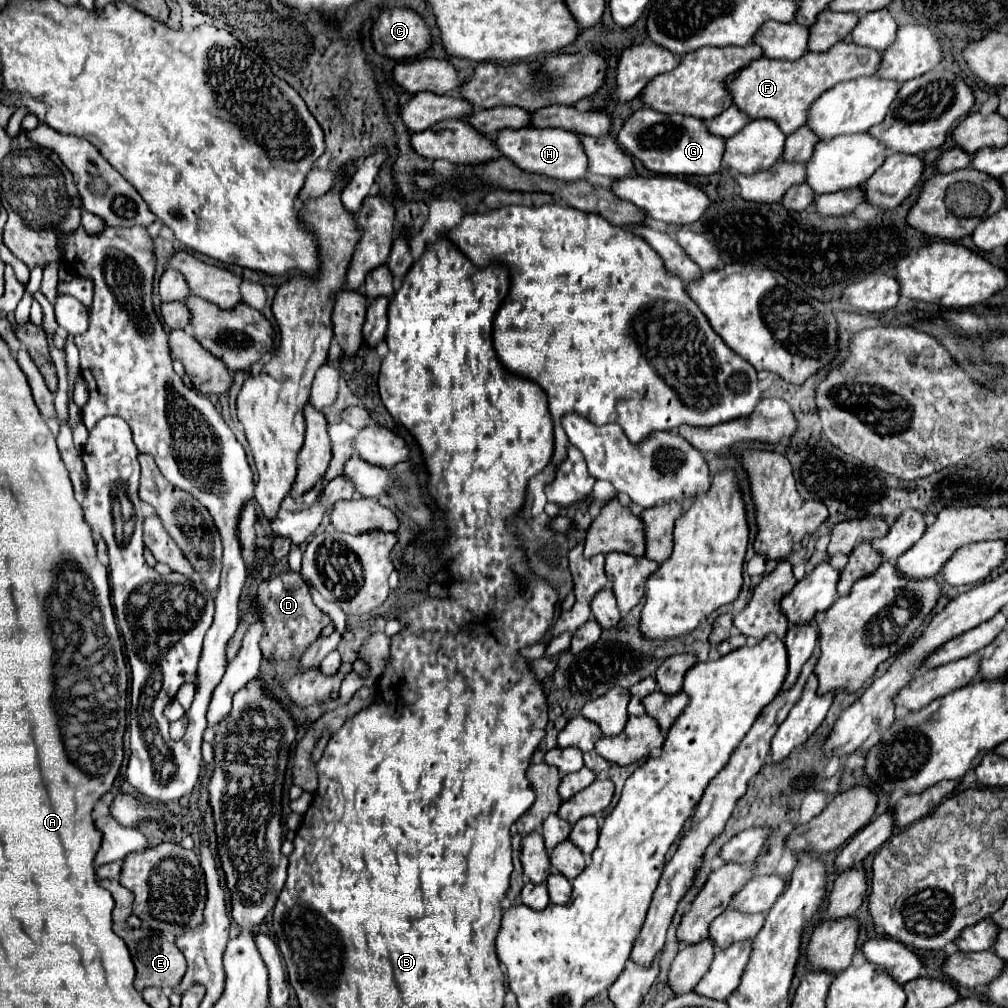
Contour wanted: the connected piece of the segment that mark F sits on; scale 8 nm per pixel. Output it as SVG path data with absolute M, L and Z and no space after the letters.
M836 43L832 45L826 53L804 53L800 59L796 61L774 61L774 59L766 59L760 57L756 61L752 61L748 67L740 69L738 73L732 73L726 77L726 91L732 97L732 105L740 107L740 111L748 117L748 119L772 119L780 131L784 135L790 135L792 131L796 131L800 125L804 125L804 115L806 109L810 107L812 101L818 99L820 93L828 91L830 87L834 87L840 81L852 81L858 77L866 77L866 75L874 75L876 67L880 63L880 53L870 49L870 47L860 47L854 43Z

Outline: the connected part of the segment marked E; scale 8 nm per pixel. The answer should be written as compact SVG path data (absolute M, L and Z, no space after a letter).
M142 927L140 929L120 929L118 935L126 941L130 955L134 959L134 965L136 965L134 985L138 991L142 991L144 987L150 987L150 985L174 987L174 983L180 983L180 979L184 977L184 971L186 971L186 959L172 941L166 941L158 933L150 933L148 929L142 929Z

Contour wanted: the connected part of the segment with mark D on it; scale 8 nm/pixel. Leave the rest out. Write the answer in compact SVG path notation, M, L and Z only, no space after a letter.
M284 571L284 573L270 575L266 581L260 583L260 587L256 591L256 597L254 597L254 603L258 603L258 605L254 605L254 609L246 609L246 613L240 615L238 631L228 641L228 647L226 647L228 661L232 661L234 655L240 651L242 639L244 639L248 627L252 623L262 623L264 625L264 633L262 633L262 639L260 639L262 657L266 661L274 663L274 673L276 673L274 679L278 681L280 689L284 693L288 693L288 699L294 705L308 707L308 705L314 705L318 701L328 699L332 691L338 691L344 675L352 670L352 663L342 663L334 677L322 675L318 671L318 667L312 667L312 669L306 669L306 671L298 669L300 655L308 649L308 645L312 641L318 639L320 629L324 629L330 623L330 617L312 603L308 583L294 571Z

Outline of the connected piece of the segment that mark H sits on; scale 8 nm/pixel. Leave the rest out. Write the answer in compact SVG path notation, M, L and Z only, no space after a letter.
M522 127L522 129L502 129L494 135L496 149L508 157L518 169L532 173L532 175L546 175L552 179L562 181L578 181L588 171L588 159L580 141L574 133L562 129L536 129L536 127Z

